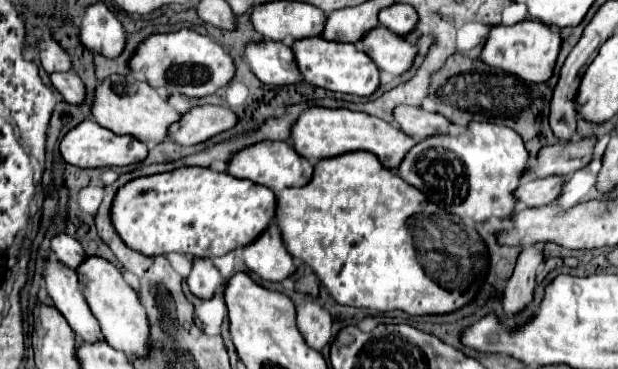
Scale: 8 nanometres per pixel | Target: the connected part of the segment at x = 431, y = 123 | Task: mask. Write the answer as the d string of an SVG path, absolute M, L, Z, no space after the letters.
M399 105L393 111L393 115L399 129L417 141L423 141L425 137L433 137L433 135L445 135L449 133L449 125L451 125L443 115L429 113L421 107Z

